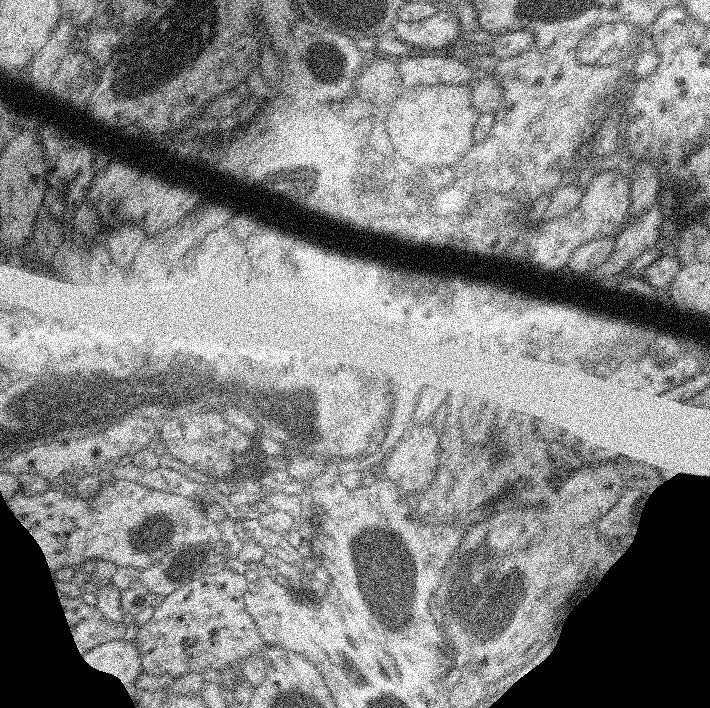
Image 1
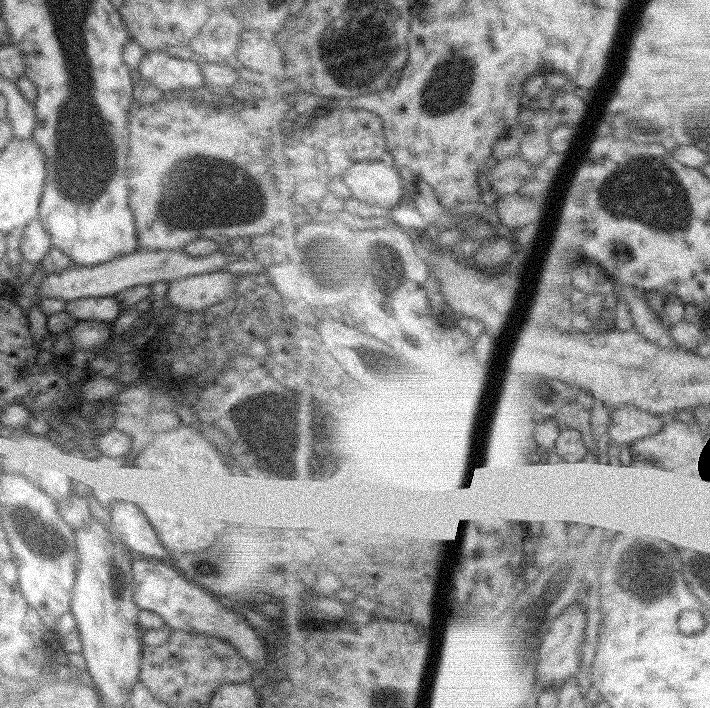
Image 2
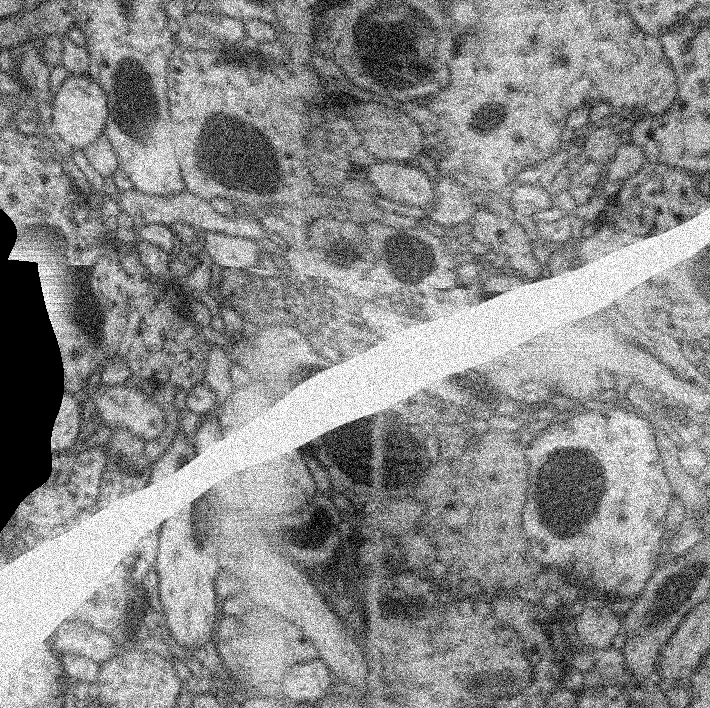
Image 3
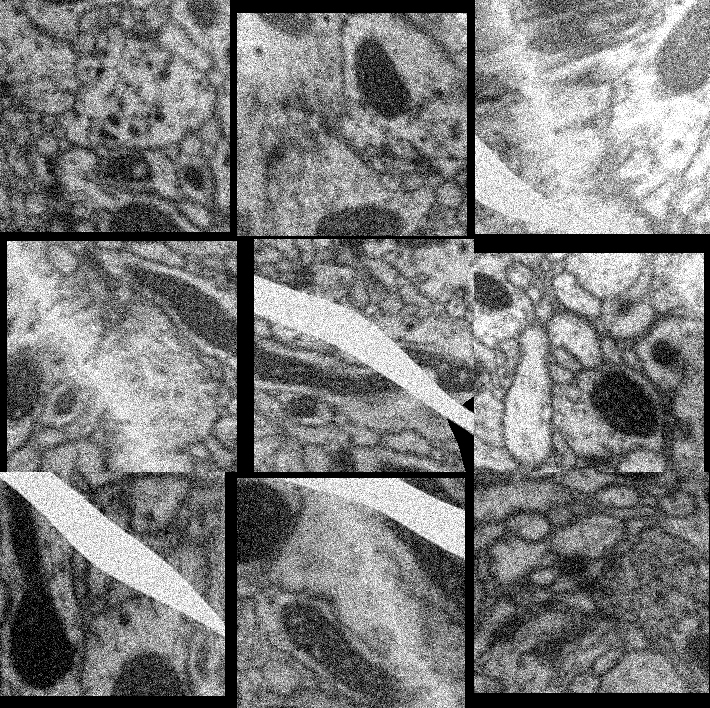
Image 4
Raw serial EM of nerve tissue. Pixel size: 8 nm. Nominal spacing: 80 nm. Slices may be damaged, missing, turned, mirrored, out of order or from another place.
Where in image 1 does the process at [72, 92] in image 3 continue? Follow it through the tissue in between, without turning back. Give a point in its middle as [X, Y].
[702, 295]

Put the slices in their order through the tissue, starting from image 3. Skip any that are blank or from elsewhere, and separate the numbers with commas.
3, 2, 4, 1

